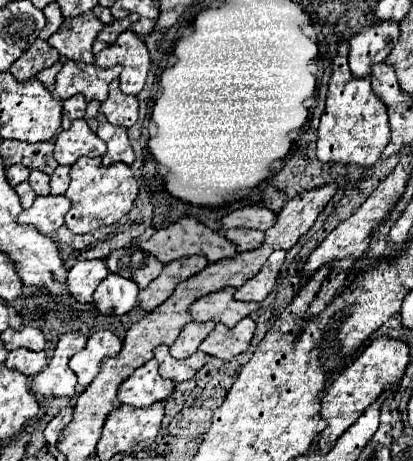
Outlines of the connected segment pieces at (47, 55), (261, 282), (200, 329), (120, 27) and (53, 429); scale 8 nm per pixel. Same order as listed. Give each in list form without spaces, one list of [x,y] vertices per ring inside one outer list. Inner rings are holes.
[[[37,39],[13,65],[11,65],[11,75],[17,81],[29,81],[33,79],[39,71],[45,67],[53,65],[59,59],[59,53],[47,45],[47,41]]]
[[[275,251],[267,259],[263,269],[255,277],[251,277],[251,281],[247,281],[235,291],[235,299],[237,301],[263,301],[269,295],[269,291],[275,287],[275,279],[281,271],[283,259],[285,259],[285,251]]]
[[[191,321],[191,323],[187,323],[183,327],[183,331],[179,333],[177,341],[169,347],[171,355],[175,359],[185,359],[185,357],[193,355],[199,349],[201,341],[211,333],[213,327],[215,327],[213,321],[207,321],[207,323],[195,323],[195,321]]]
[[[125,17],[125,19],[117,19],[117,21],[113,21],[113,23],[109,23],[109,25],[105,25],[105,27],[101,29],[99,39],[111,45],[123,31],[127,31],[129,25],[131,25],[131,21],[129,21],[127,17]]]
[[[69,405],[69,407],[63,407],[63,409],[47,423],[47,427],[45,427],[45,439],[47,439],[47,443],[51,443],[51,445],[57,443],[63,427],[71,421],[71,417],[73,417],[73,407]]]

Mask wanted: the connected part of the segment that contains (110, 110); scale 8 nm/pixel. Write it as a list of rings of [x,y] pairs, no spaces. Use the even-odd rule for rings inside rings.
[[[119,79],[111,81],[109,85],[109,97],[105,103],[101,103],[101,113],[109,119],[111,125],[117,127],[133,127],[139,113],[137,97],[123,95],[119,89]]]

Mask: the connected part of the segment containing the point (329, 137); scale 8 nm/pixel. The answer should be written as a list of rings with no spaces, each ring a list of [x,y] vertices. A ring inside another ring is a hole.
[[[341,41],[333,61],[333,75],[329,81],[327,105],[317,129],[317,159],[321,163],[343,163],[373,167],[381,159],[381,151],[389,143],[389,121],[385,105],[375,97],[369,79],[355,79],[347,65],[349,43]]]

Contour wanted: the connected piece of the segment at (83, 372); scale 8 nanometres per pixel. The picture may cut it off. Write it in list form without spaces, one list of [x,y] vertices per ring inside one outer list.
[[[95,331],[87,345],[71,357],[71,369],[79,377],[79,385],[87,387],[99,373],[101,361],[105,357],[115,357],[121,351],[121,339],[111,331]]]

